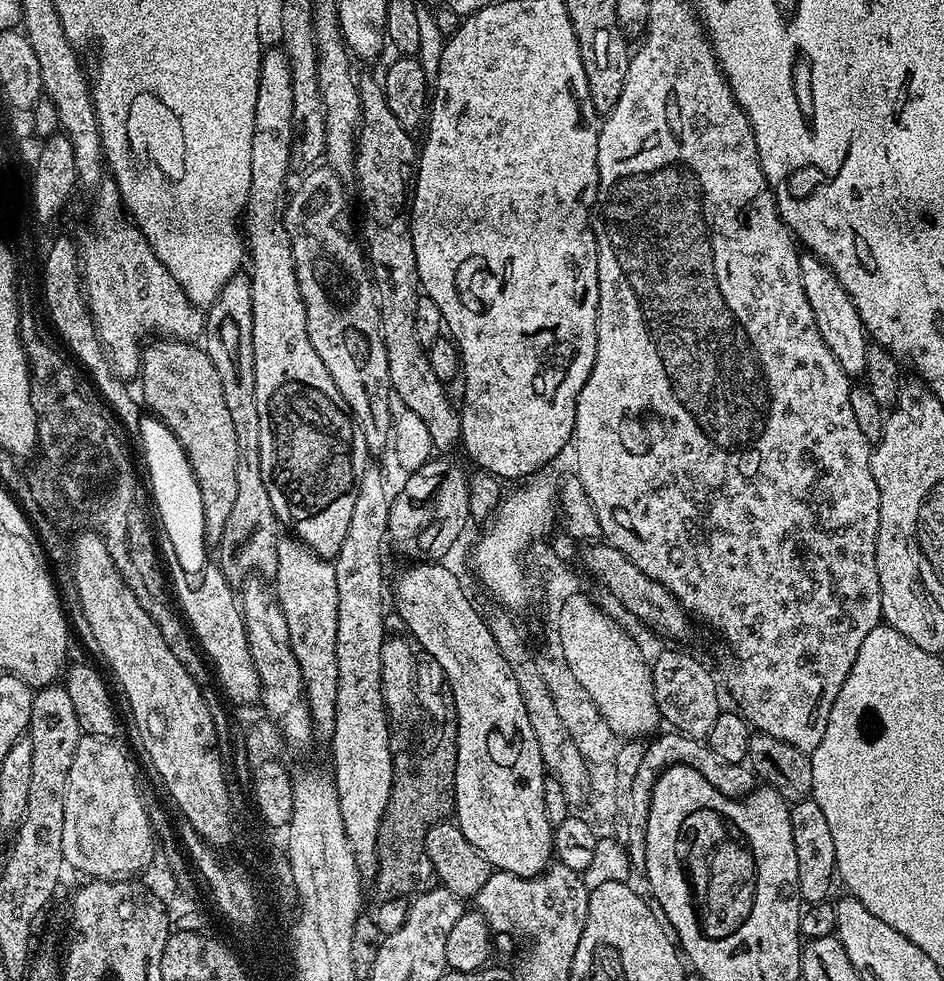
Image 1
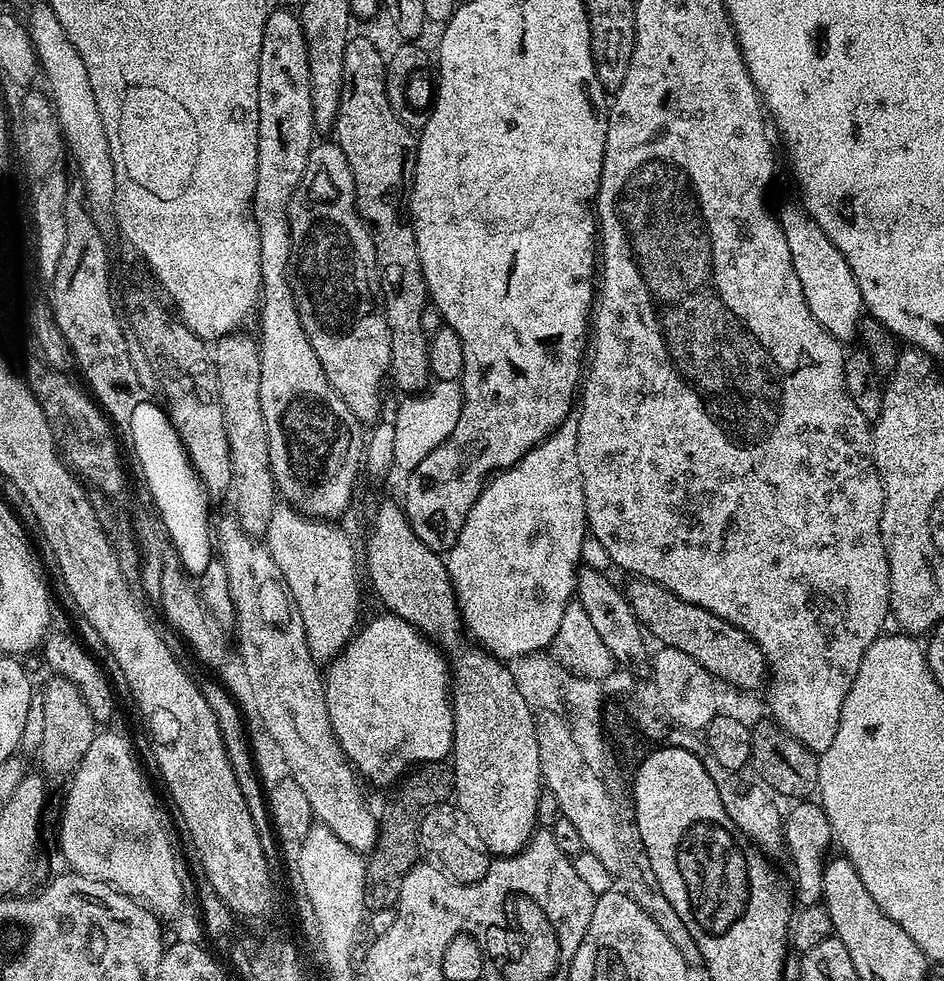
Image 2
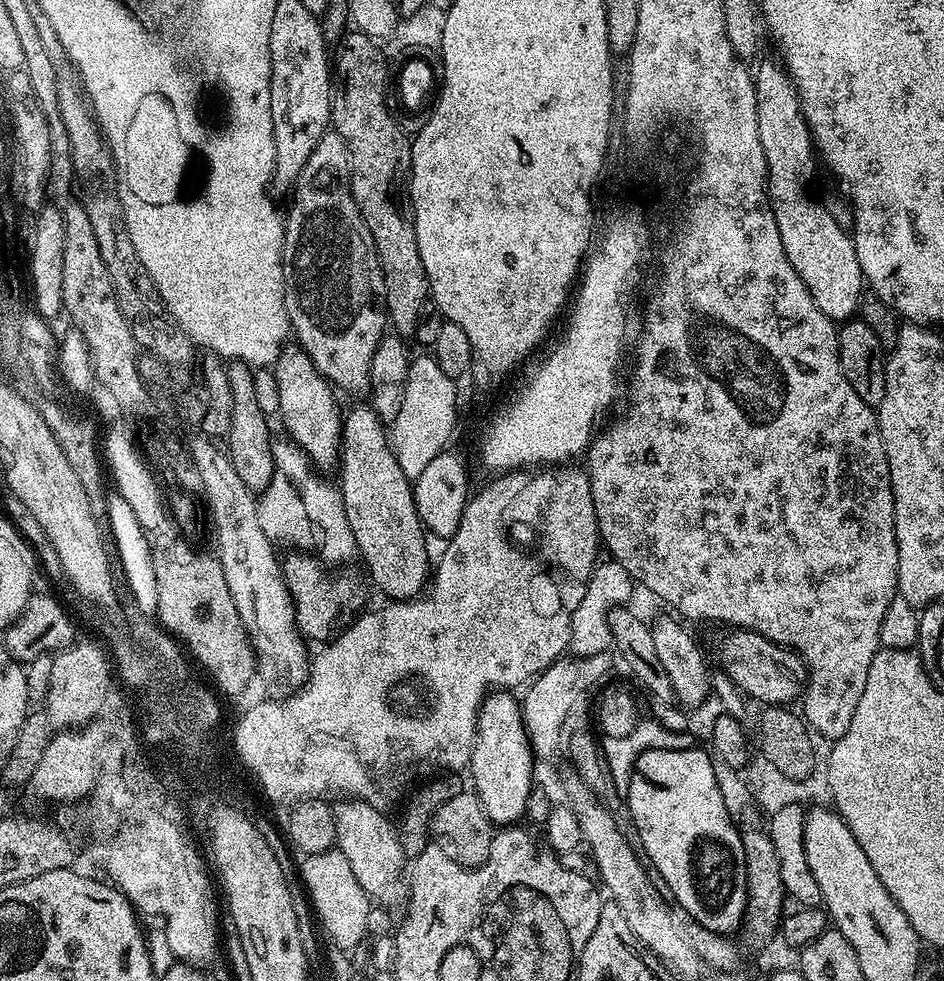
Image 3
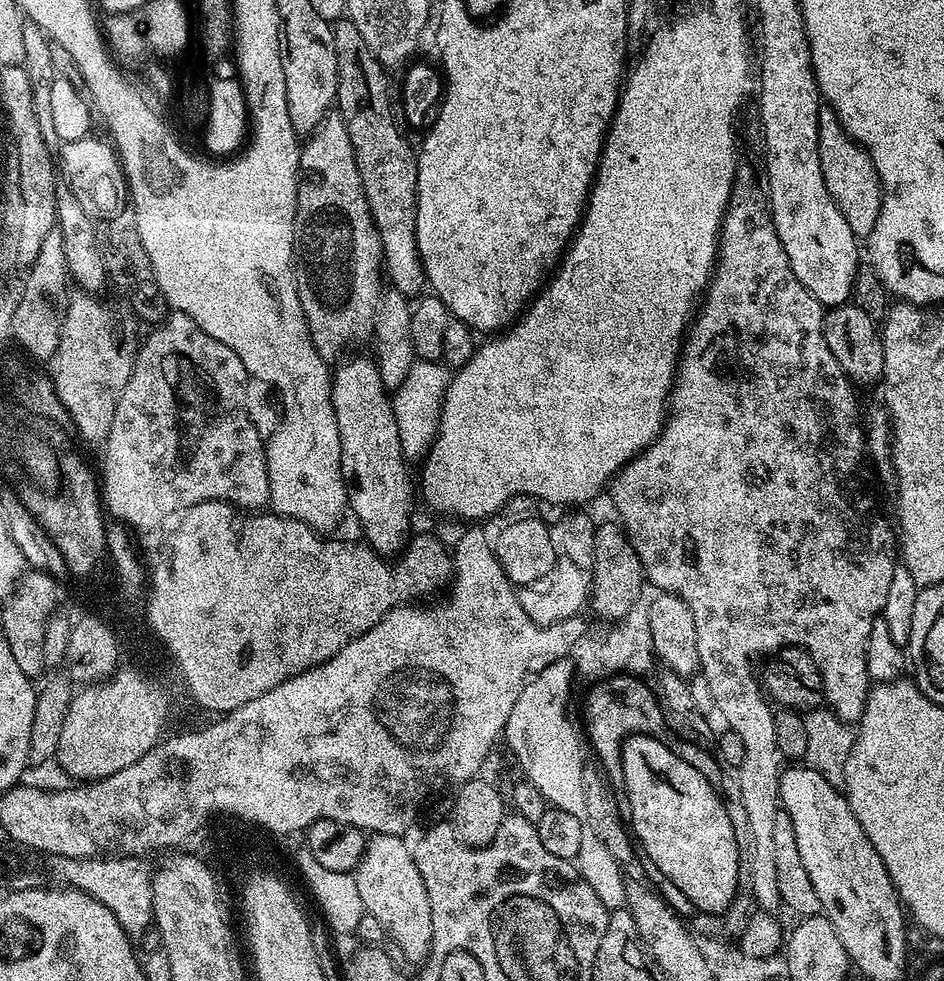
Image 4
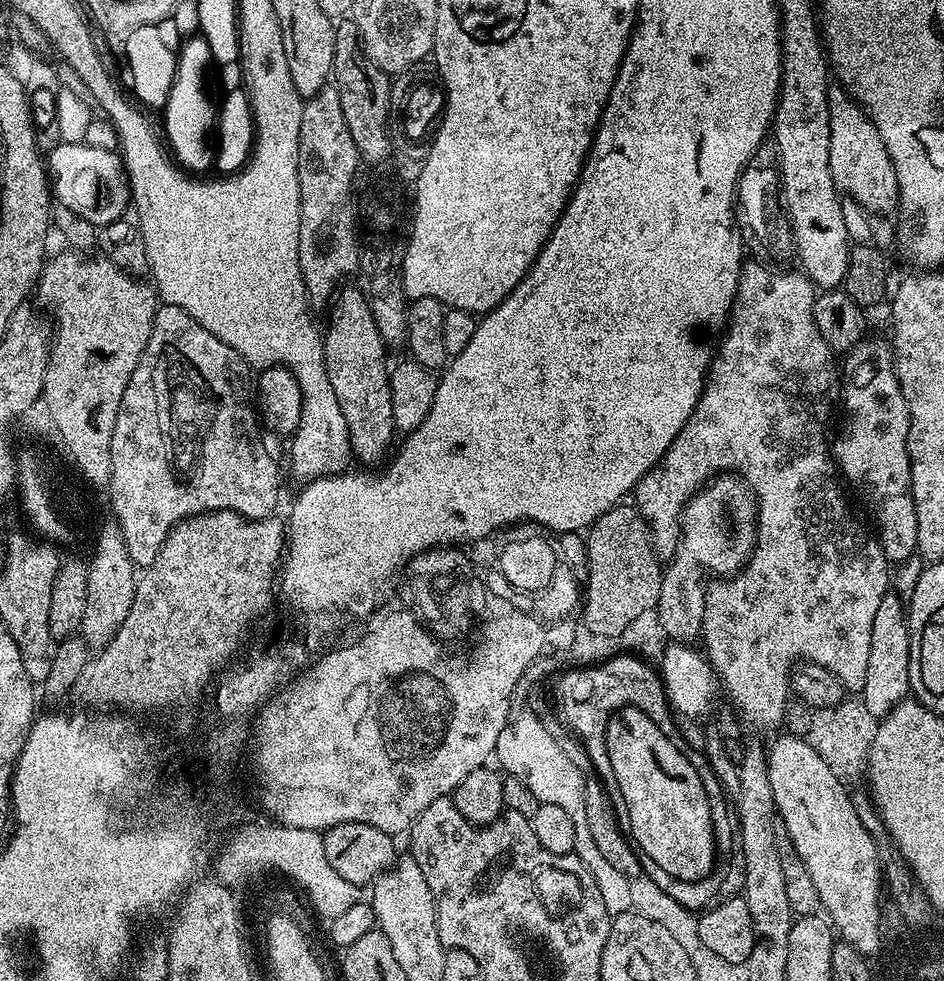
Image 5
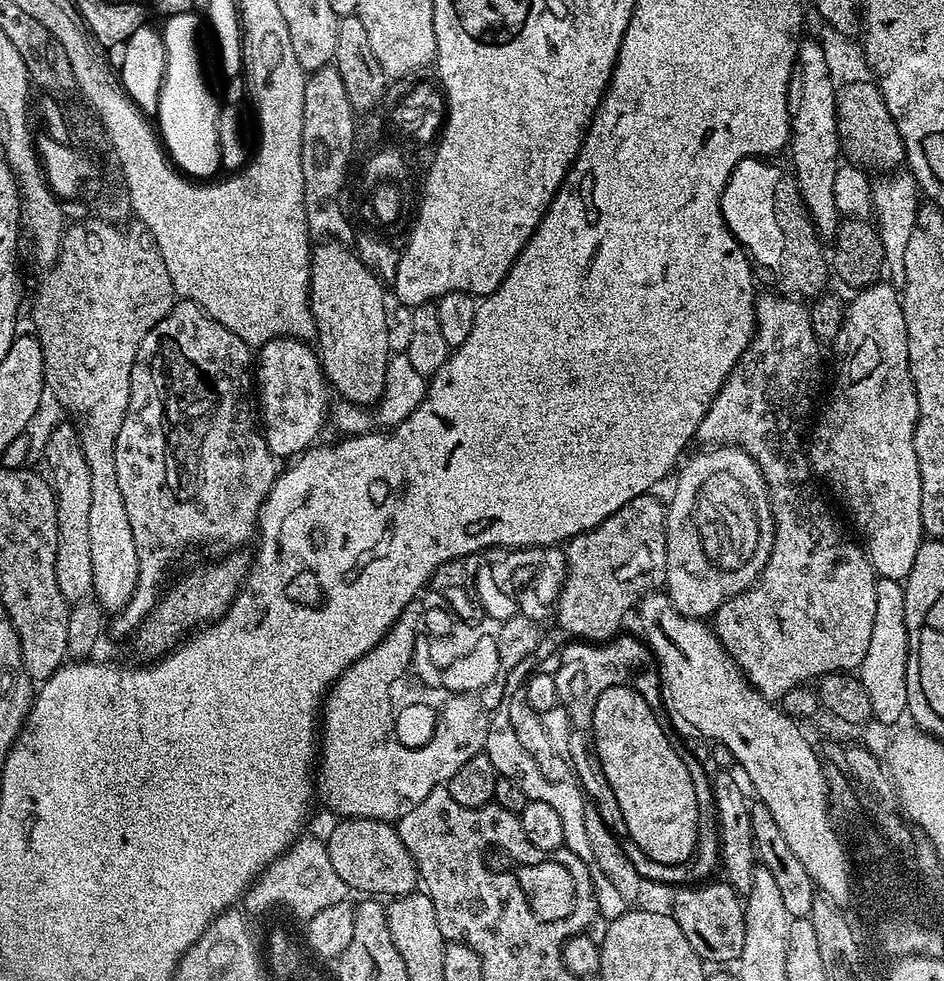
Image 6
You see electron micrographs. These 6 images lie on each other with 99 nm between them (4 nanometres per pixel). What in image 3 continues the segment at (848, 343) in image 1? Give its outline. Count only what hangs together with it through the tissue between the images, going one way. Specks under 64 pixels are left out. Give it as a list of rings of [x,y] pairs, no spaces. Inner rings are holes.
[[[773,60],[762,61],[760,69],[754,72],[758,138],[762,138],[762,154],[766,154],[768,200],[772,204],[774,222],[778,222],[778,234],[782,234],[782,250],[786,250],[790,266],[794,266],[806,290],[810,290],[810,298],[814,298],[818,310],[834,322],[843,322],[857,315],[866,292],[866,281],[851,235],[830,218],[823,203],[819,199],[816,201],[808,189],[816,164],[818,168],[812,132],[804,123],[796,87],[788,79],[785,69]]]

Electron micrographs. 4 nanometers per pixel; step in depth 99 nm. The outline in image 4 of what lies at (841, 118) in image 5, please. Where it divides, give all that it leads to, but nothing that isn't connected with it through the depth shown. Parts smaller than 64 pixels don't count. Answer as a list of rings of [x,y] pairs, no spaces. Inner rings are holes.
[[[822,104],[818,114],[818,156],[822,167],[822,178],[835,204],[842,211],[857,239],[864,240],[873,232],[881,210],[883,188],[874,170],[873,160],[860,144],[845,133],[840,119],[832,107]]]

